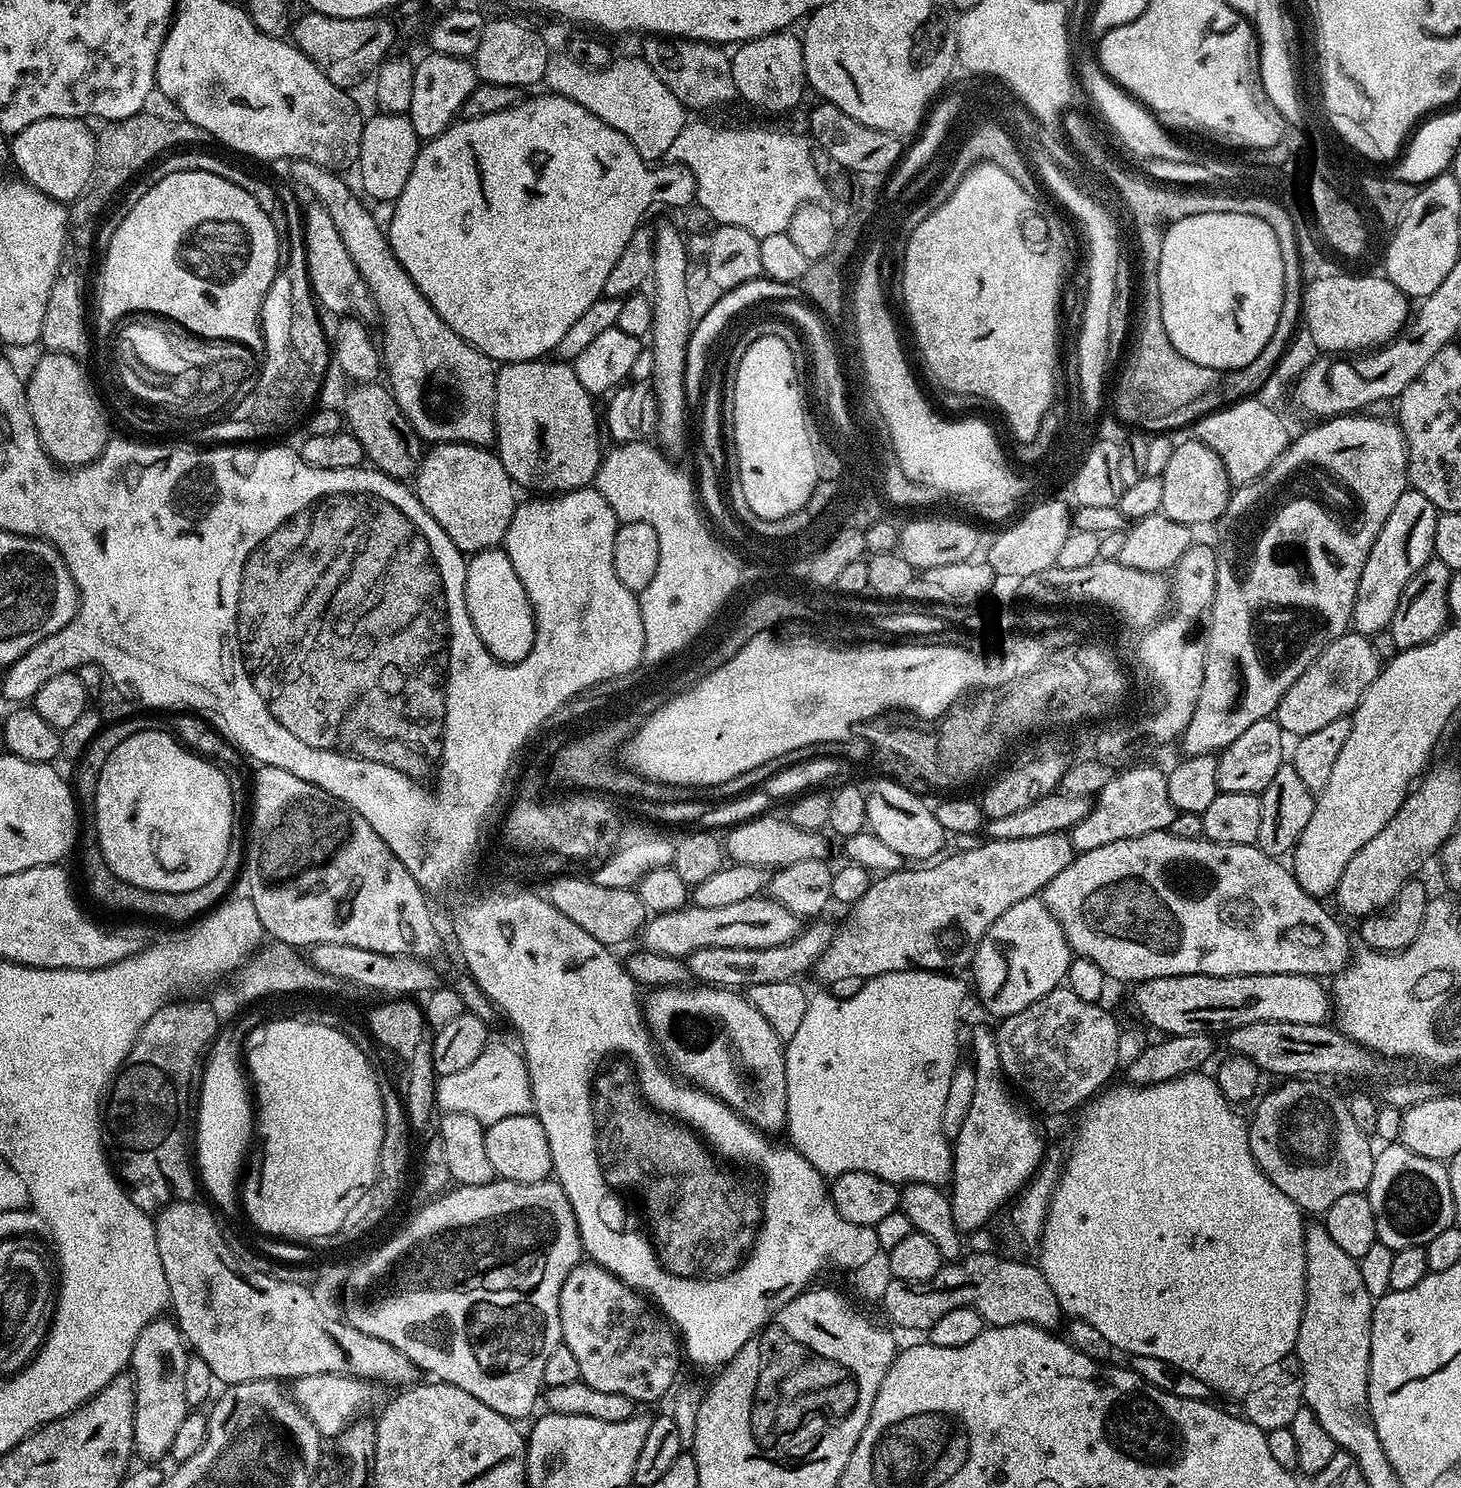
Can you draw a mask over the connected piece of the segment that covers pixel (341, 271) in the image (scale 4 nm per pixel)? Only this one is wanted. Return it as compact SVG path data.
M313 203L312 209L303 213L304 217L304 253L308 267L308 283L312 286L312 295L325 313L333 312L336 318L355 318L365 322L377 315L376 304L372 300L370 290L358 274L358 266L350 259L346 245L342 242L342 234L338 234L338 226L334 226L334 218L326 214L321 204Z

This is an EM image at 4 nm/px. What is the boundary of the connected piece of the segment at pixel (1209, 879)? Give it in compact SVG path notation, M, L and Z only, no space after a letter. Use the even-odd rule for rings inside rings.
M1170 830L1151 832L1079 853L1044 887L1042 899L1062 926L1073 953L1094 962L1112 982L1190 974L1335 977L1348 967L1354 952L1348 945L1348 932L1280 863L1256 844L1219 844L1207 838L1178 838Z

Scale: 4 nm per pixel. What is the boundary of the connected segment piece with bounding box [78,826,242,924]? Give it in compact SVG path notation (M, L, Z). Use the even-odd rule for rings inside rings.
M81 827L78 832L78 853L80 852L80 868L88 879L88 892L104 908L112 912L129 912L129 917L148 920L169 920L172 924L180 924L183 920L195 921L197 918L209 913L217 904L229 895L228 887L236 884L238 877L232 868L242 868L242 848L239 843L233 842L228 851L226 862L214 878L206 886L198 886L198 890L182 890L181 892L159 892L158 890L142 890L138 886L130 886L130 882L122 882L122 878L115 876L106 866L96 841L95 827Z

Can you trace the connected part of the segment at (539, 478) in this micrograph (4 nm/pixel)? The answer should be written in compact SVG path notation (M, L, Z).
M541 358L500 364L496 378L494 451L513 485L529 488L532 494L559 494L589 487L602 459L602 428L596 425L594 397L578 382L575 367L556 358Z

